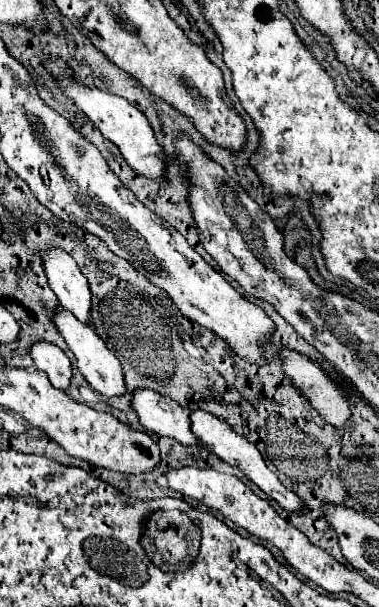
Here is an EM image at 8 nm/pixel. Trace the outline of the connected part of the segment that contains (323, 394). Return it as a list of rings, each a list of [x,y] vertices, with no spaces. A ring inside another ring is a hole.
[[[281,348],[279,350],[279,358],[283,362],[283,376],[293,384],[293,388],[309,400],[309,404],[313,406],[313,410],[321,416],[323,422],[335,426],[335,428],[345,428],[351,424],[351,410],[349,410],[349,402],[345,400],[343,392],[337,388],[337,384],[323,374],[323,370],[319,368],[319,364],[311,362],[307,356],[301,356],[299,352],[293,352],[289,348]]]

